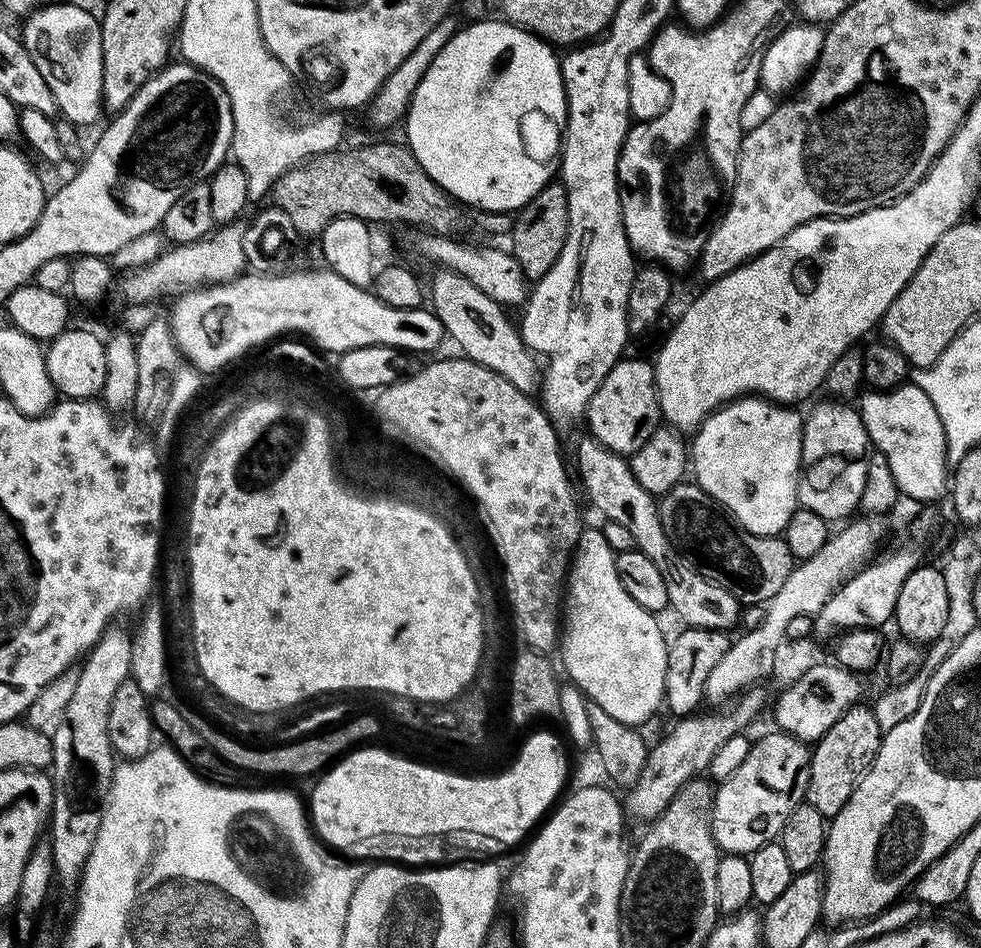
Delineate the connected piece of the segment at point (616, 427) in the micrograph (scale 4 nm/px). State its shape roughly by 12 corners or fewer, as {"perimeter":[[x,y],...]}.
{"perimeter":[[653,361],[594,390],[591,439],[625,458],[662,424]]}

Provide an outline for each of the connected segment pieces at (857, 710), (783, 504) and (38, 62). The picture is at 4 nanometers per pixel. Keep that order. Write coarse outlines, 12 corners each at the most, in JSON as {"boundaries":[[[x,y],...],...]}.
{"boundaries":[[[853,704],[811,749],[806,802],[826,818],[850,802],[881,739]],[[753,394],[695,429],[691,475],[745,532],[797,510],[805,417]],[[50,2],[22,39],[59,115],[102,113],[100,20]]]}

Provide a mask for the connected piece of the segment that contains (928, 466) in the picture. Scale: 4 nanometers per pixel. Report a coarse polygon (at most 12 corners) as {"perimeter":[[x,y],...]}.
{"perimeter":[[911,382],[865,391],[871,447],[912,500],[950,484],[942,418]]}

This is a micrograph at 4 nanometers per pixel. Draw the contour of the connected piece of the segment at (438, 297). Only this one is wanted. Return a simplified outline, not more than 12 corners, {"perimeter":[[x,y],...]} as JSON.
{"perimeter":[[437,271],[430,308],[463,355],[532,394],[542,368],[505,305]]}

